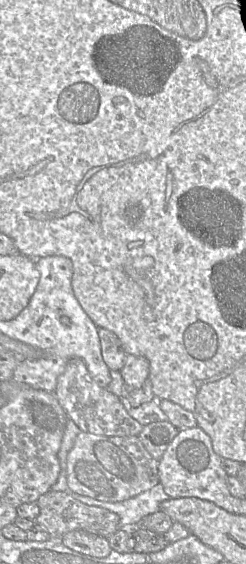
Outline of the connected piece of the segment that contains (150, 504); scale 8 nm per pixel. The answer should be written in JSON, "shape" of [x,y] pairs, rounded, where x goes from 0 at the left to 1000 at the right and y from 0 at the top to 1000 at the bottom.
{"shape":[[[654,856],[537,883],[488,890],[427,890],[374,881],[276,872],[317,888],[354,895],[423,901],[484,917],[488,936],[549,936],[589,915],[646,904],[654,890],[691,885]]]}

